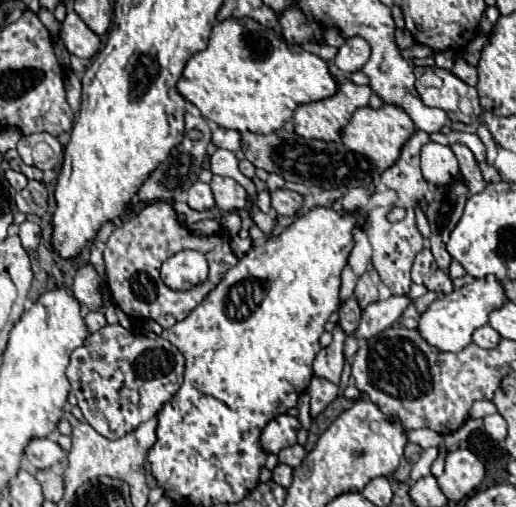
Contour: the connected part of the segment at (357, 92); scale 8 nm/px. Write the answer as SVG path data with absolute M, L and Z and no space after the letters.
M335 77L335 81L337 81L337 93L335 95L321 99L321 101L313 101L313 103L303 103L295 109L295 115L293 115L295 133L299 133L301 137L307 137L307 139L335 141L335 139L339 139L339 129L343 125L347 125L351 115L359 107L367 107L369 97L371 97L369 85L357 85L349 77Z

